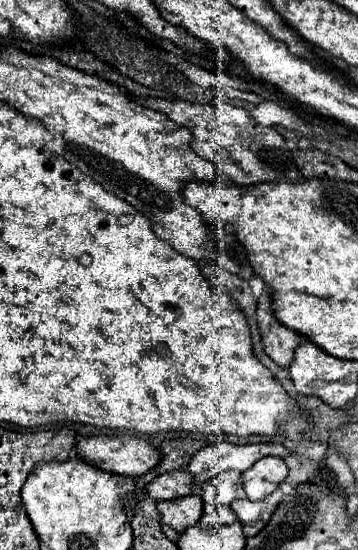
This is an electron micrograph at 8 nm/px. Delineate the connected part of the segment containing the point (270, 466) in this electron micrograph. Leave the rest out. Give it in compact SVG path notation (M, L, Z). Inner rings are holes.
M269 456L255 462L249 470L241 474L241 484L249 500L263 500L269 496L287 476L287 466L281 458Z

